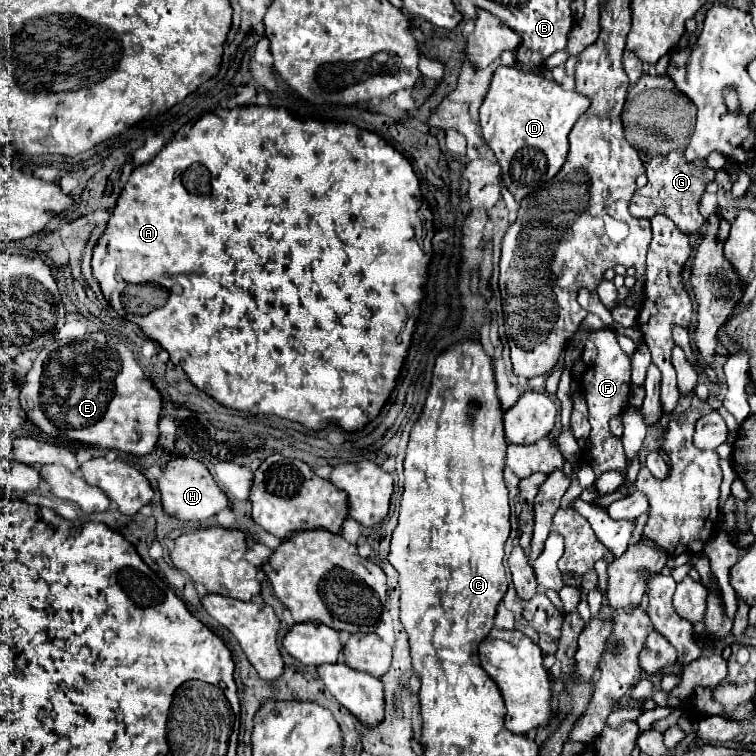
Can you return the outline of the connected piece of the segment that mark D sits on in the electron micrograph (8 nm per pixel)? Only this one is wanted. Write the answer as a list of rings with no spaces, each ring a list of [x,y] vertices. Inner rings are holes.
[[[499,66],[479,108],[479,126],[487,146],[497,156],[507,190],[521,202],[527,192],[549,182],[565,164],[567,136],[577,118],[589,108],[589,98],[561,88],[549,76]]]

